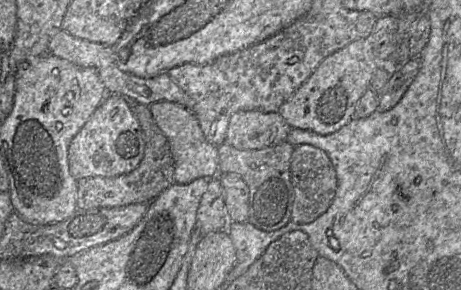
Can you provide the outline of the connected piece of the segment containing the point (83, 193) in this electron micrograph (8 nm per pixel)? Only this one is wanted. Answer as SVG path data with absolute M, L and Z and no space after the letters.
M133 102L133 112L143 132L145 150L139 166L116 177L89 177L77 182L77 209L123 207L150 203L174 182L174 158L167 138L155 123L149 106Z

